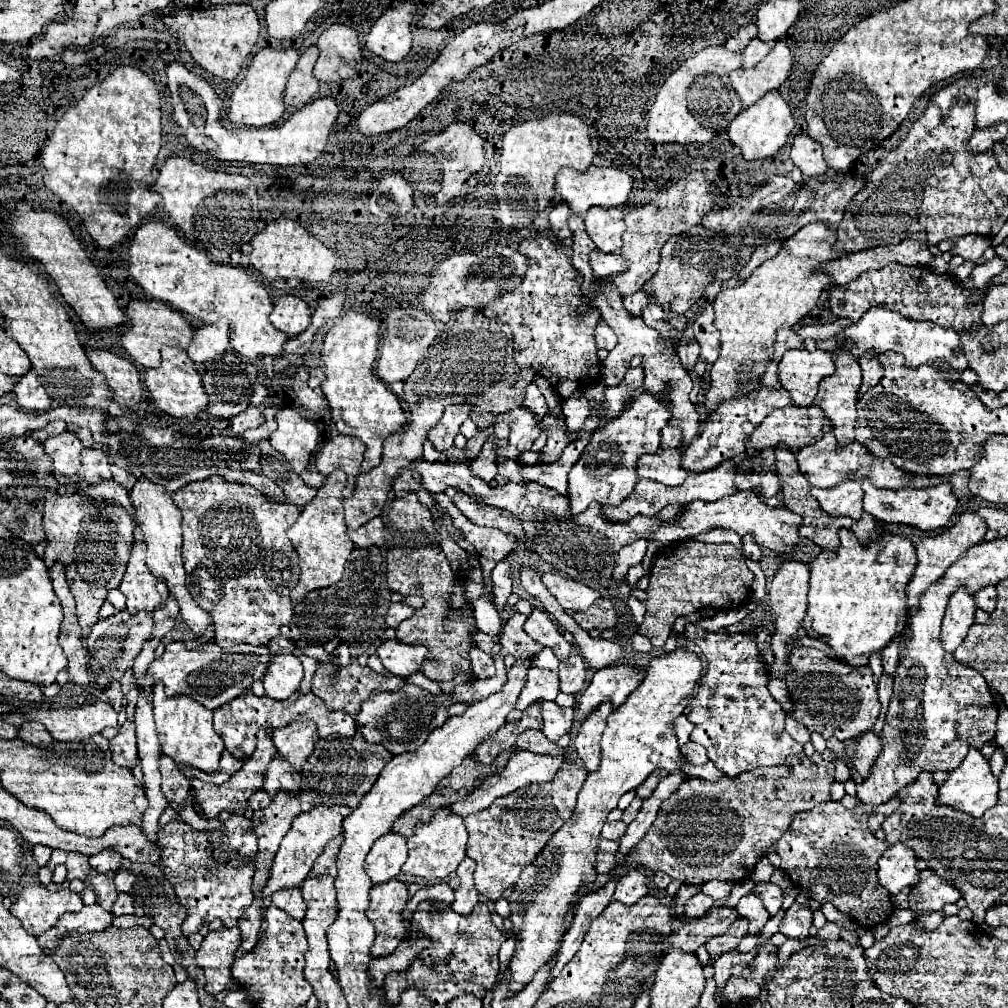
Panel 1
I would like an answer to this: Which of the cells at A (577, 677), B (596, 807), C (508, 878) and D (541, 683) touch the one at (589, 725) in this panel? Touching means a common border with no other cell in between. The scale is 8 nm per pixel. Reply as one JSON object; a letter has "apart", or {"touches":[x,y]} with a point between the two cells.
{"A":"apart","B":{"touches":[600,744]},"C":{"touches":[583,765]},"D":"apart"}

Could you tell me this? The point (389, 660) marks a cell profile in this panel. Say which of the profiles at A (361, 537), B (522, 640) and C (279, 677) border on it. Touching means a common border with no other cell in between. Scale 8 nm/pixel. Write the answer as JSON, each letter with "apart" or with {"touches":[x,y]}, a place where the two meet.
{"A":"apart","B":"apart","C":"apart"}

